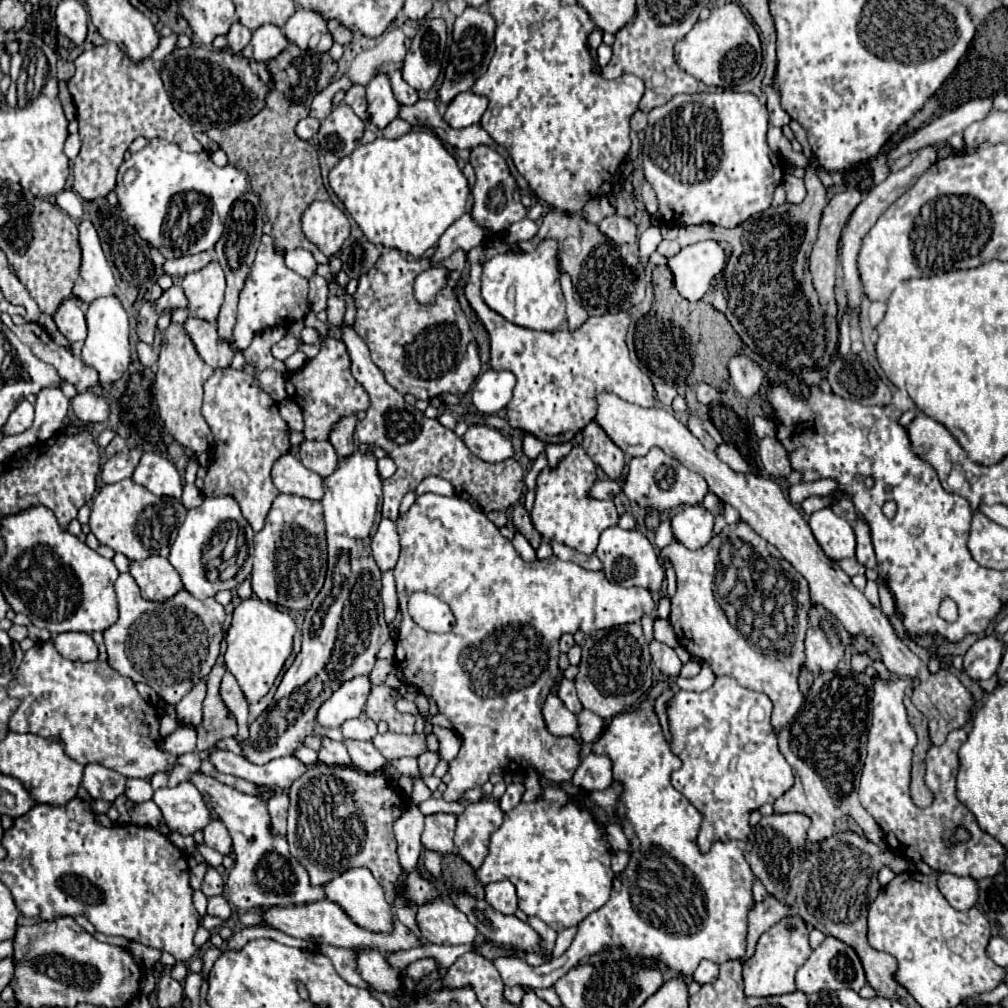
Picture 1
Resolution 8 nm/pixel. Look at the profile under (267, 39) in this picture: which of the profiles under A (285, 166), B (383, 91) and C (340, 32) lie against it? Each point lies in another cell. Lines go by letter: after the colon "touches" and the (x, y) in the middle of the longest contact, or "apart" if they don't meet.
A: touches (279, 53)
B: apart
C: apart

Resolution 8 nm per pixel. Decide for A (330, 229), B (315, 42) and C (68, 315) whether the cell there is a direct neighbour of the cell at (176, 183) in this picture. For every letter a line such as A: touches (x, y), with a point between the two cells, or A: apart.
A: apart
B: apart
C: apart

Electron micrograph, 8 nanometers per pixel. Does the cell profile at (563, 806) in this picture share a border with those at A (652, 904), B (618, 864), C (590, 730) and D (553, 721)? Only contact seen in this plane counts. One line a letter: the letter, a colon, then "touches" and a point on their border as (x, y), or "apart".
A: touches (600, 906)
B: touches (610, 866)
C: apart
D: apart

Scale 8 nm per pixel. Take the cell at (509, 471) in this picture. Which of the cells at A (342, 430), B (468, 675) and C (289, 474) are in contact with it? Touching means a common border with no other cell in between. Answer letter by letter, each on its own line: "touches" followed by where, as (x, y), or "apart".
A: touches (355, 431)
B: touches (470, 504)
C: apart

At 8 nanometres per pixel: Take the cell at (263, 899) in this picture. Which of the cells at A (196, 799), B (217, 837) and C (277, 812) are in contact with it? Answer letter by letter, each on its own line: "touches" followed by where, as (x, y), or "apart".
A: touches (198, 791)
B: touches (226, 829)
C: touches (269, 822)

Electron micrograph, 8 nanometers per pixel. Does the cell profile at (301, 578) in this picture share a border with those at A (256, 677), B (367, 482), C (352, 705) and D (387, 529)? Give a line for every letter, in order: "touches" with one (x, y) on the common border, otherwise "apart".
A: touches (272, 603)
B: touches (327, 554)
C: apart
D: apart

